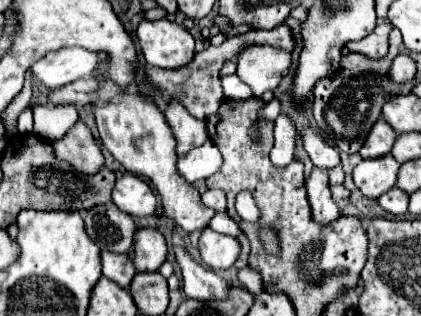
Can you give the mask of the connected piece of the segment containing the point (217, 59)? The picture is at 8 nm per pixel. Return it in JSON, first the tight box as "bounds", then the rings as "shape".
{"bounds":[146,24,294,120],"shape":[[[280,24],[272,30],[250,30],[246,34],[230,36],[220,46],[210,46],[206,50],[196,52],[196,56],[194,56],[192,64],[188,64],[188,68],[178,68],[176,72],[168,72],[162,68],[150,68],[150,70],[146,70],[146,82],[152,84],[158,92],[166,92],[170,98],[178,100],[198,120],[208,120],[208,116],[216,114],[220,104],[226,100],[226,96],[218,96],[218,72],[220,72],[220,68],[224,66],[226,60],[236,60],[238,54],[252,44],[268,44],[268,46],[276,46],[276,48],[286,50],[286,52],[292,52],[292,48],[294,48],[294,40],[292,40],[290,28],[286,24]]]}

